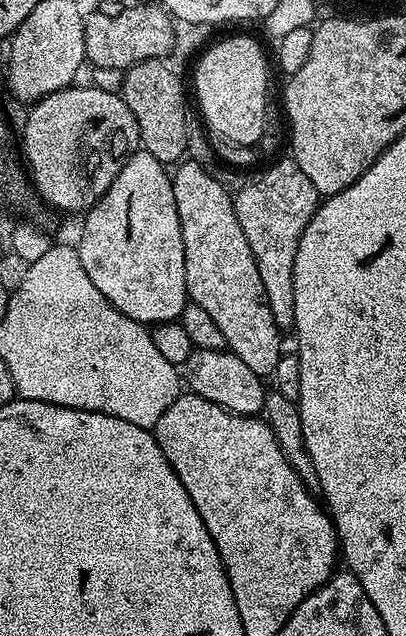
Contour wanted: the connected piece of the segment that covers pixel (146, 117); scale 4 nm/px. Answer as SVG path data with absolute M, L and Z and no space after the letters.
M157 58L139 62L124 71L124 83L119 93L138 124L140 146L146 152L150 152L150 156L154 156L154 160L165 164L179 163L187 155L184 153L188 150L188 102L184 99L184 86L175 73L179 74L167 62Z

